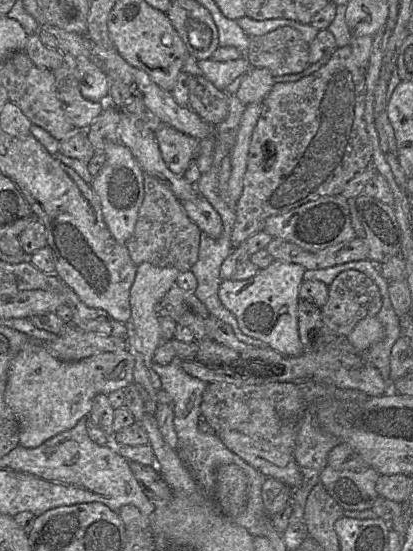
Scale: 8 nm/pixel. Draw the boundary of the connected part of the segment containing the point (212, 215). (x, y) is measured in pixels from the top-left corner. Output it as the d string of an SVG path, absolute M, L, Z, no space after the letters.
M204 198L182 201L188 217L210 237L217 239L223 231L223 222L219 213Z

